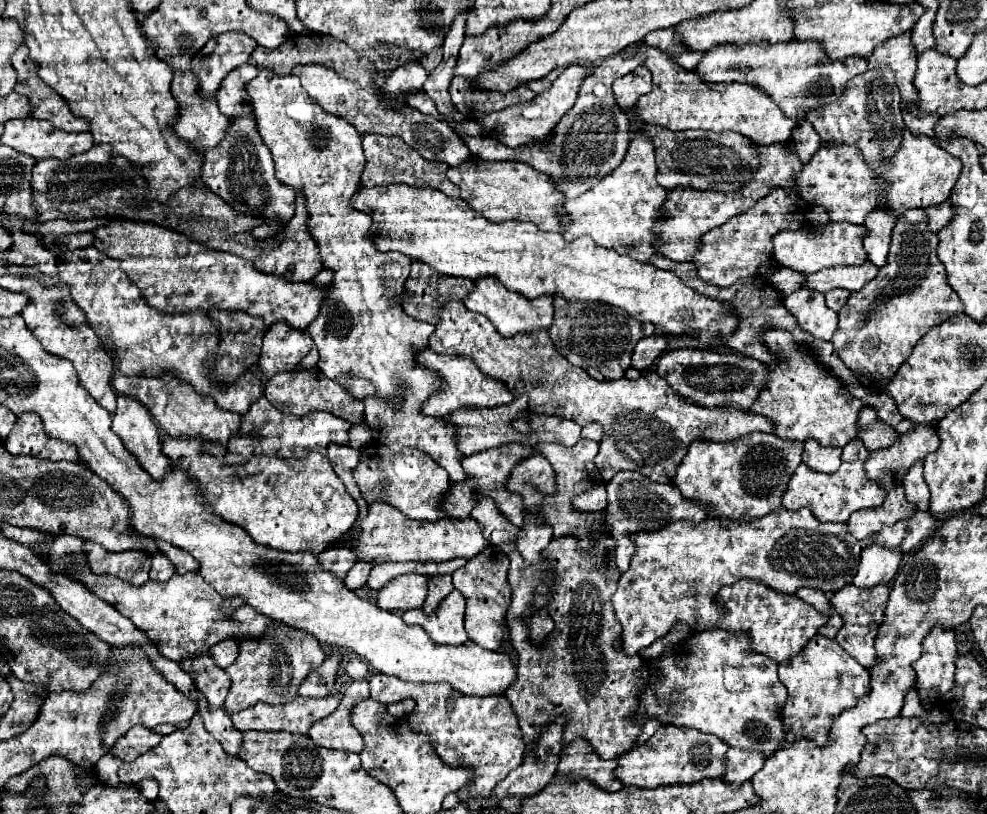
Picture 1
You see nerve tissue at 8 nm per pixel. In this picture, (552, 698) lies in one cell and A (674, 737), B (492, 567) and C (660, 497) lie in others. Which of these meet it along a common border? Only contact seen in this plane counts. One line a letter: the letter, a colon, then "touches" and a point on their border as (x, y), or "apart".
A: touches (626, 752)
B: touches (507, 580)
C: touches (614, 551)

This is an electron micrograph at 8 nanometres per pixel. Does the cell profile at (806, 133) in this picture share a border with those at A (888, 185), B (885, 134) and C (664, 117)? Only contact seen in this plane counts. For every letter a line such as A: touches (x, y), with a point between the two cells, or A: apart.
A: touches (812, 156)
B: touches (815, 130)
C: touches (792, 130)

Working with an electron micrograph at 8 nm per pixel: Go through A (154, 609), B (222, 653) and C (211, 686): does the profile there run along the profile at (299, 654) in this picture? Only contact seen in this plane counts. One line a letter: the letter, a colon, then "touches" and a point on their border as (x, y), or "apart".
A: touches (259, 636)
B: touches (237, 655)
C: touches (229, 686)

